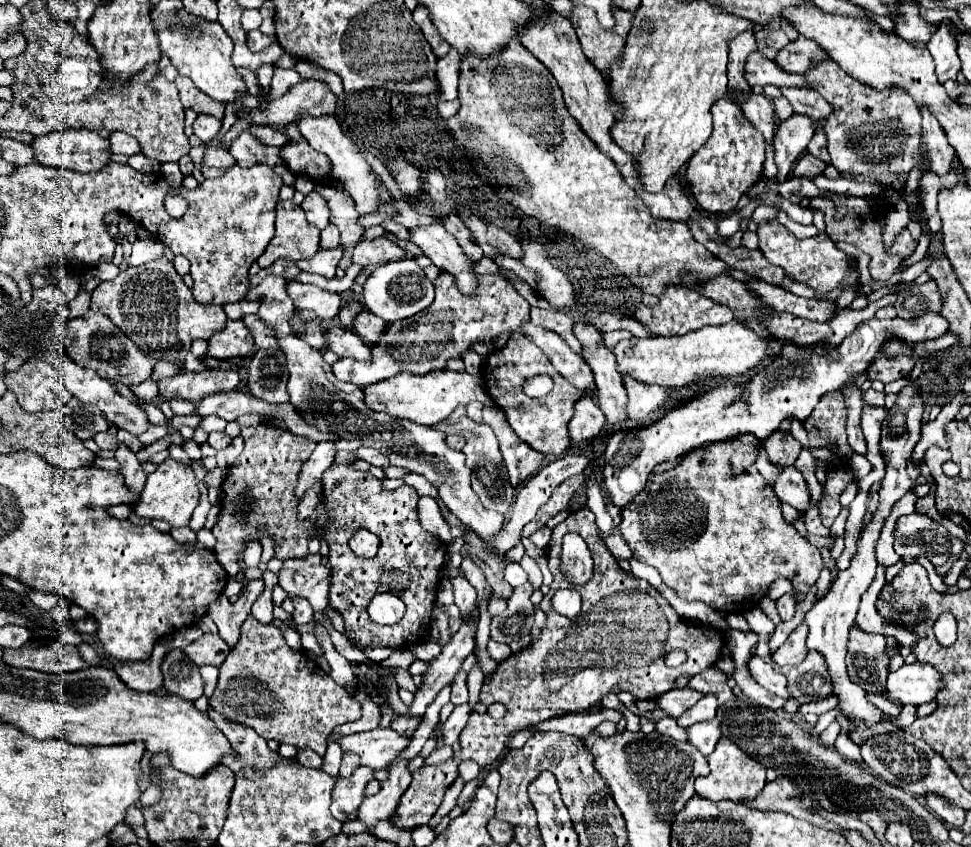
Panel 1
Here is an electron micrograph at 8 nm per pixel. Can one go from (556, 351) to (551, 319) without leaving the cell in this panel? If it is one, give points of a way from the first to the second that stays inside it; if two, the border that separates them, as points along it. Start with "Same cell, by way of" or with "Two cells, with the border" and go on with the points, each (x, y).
Two cells, with the border (530, 322), (533, 322), (536, 326), (541, 326), (543, 329), (553, 331), (575, 353), (581, 354)

